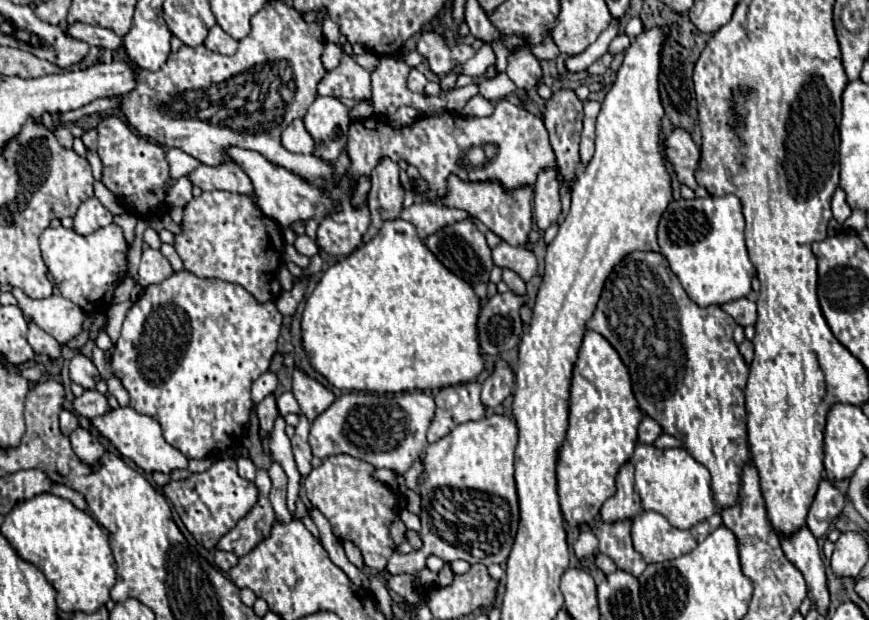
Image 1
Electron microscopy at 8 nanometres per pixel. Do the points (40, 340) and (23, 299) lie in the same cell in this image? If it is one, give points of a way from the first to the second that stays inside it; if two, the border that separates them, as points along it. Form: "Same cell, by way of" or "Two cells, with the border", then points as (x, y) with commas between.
Two cells, with the border (27, 320), (32, 321), (40, 329), (52, 335), (58, 343), (61, 343), (61, 346)

